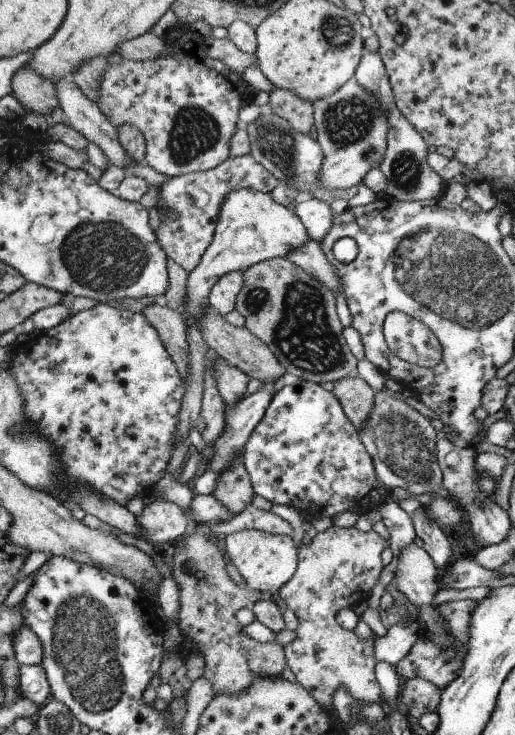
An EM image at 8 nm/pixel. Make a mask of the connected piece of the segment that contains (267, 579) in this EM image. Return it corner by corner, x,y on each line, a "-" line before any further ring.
242,530
226,536
230,563
244,578
244,585
263,594
277,594
297,569
298,546
291,536
273,535
259,530

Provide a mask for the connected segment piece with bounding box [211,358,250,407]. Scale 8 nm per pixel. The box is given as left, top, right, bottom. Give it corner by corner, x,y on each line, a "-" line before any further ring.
216,358
211,365
216,376
216,388
220,391
225,406
234,406
244,398
250,379
239,368
230,366
222,358

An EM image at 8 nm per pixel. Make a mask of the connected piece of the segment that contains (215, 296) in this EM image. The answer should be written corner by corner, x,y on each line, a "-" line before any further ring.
232,271
216,282
208,295
209,307
223,317
235,309
236,299
244,284
244,271

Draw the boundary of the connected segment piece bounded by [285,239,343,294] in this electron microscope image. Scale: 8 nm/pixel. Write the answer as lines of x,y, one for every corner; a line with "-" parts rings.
310,239
300,248
288,252
285,259
290,260
296,266
300,266
307,271
307,274
318,278
320,282
324,282
324,286
328,286
328,290
333,294
342,292
343,284
340,282
340,275
336,274
336,269
328,262
321,243

